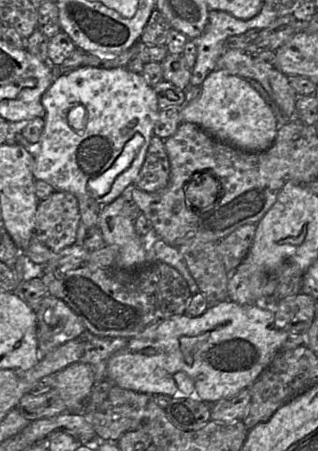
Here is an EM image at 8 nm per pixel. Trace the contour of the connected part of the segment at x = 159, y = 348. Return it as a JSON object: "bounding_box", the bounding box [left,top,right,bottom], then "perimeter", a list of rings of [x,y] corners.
{"bounding_box":[107,300,287,403],"perimeter":[[[225,300],[219,303],[210,304],[207,310],[200,316],[192,317],[184,314],[174,315],[148,326],[140,334],[129,338],[127,346],[117,351],[109,358],[107,363],[107,378],[123,389],[141,393],[149,393],[152,395],[166,394],[172,397],[179,395],[174,374],[182,371],[186,373],[193,381],[195,387],[195,397],[205,402],[215,403],[222,399],[232,398],[243,389],[250,388],[262,371],[272,362],[278,352],[283,349],[283,343],[286,337],[287,331],[279,329],[275,326],[275,313],[271,307],[262,304],[239,304],[231,300]]]}

